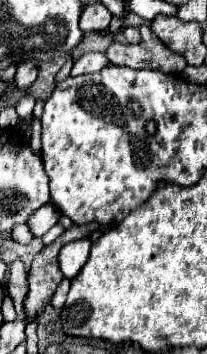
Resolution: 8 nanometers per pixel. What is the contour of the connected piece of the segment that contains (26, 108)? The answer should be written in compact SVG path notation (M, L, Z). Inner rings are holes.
M26 96L26 98L22 98L20 102L18 102L18 106L16 106L16 112L18 112L18 116L24 120L24 118L30 118L32 116L32 108L34 108L34 98L30 98L30 96Z

